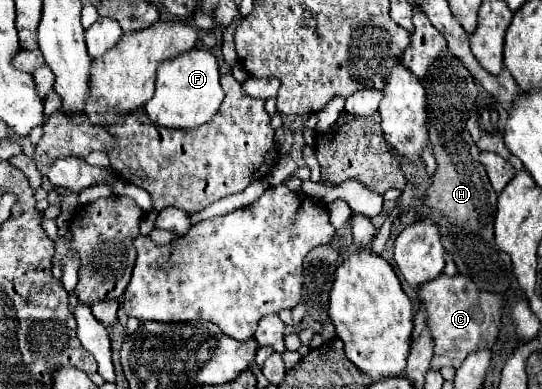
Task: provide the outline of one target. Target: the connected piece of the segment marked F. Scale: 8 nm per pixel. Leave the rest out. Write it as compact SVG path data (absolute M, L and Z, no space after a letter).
M194 47L174 59L168 59L158 69L156 93L144 105L146 115L152 123L168 129L196 129L208 123L224 101L224 91L220 87L220 71L216 57L208 49Z

